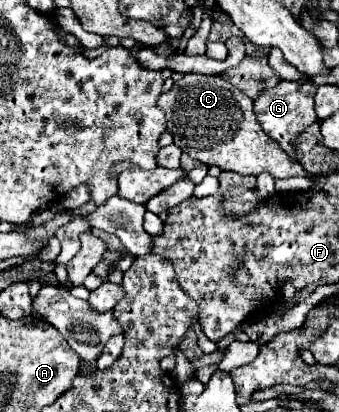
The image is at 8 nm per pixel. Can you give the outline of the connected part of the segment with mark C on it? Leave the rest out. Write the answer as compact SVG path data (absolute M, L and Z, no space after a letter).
M182 75L170 91L158 97L158 107L166 113L166 125L174 137L174 145L208 167L218 165L220 169L242 175L260 175L268 171L276 179L306 175L302 165L292 161L288 153L264 133L256 121L252 99L232 87L224 77Z

